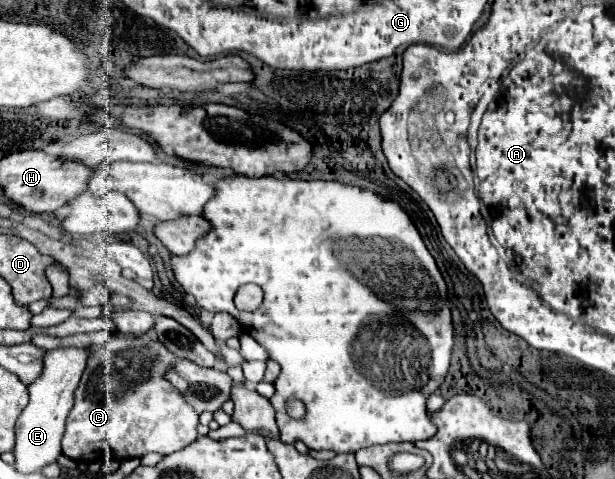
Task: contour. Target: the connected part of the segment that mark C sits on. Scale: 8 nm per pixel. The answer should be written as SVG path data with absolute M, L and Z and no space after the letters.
M108 336L102 346L98 346L90 356L84 376L74 392L74 408L66 420L66 432L62 438L62 454L78 460L90 462L98 452L110 450L118 460L142 458L148 452L172 454L198 438L198 414L186 404L186 400L170 386L164 372L174 364L174 354L164 348L156 338L140 336L136 340L112 338Z

